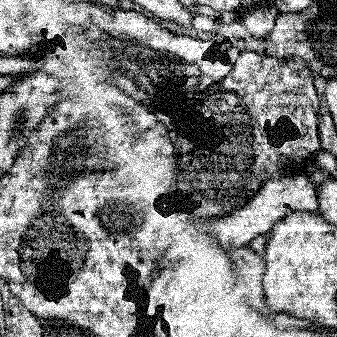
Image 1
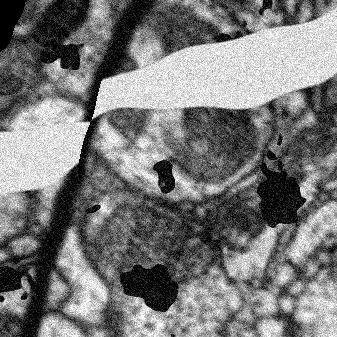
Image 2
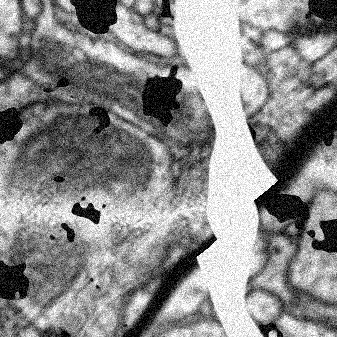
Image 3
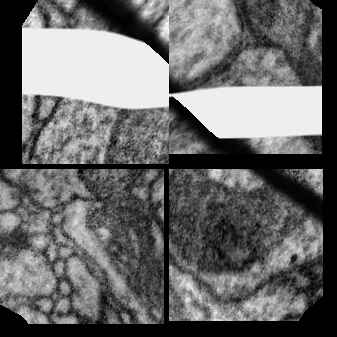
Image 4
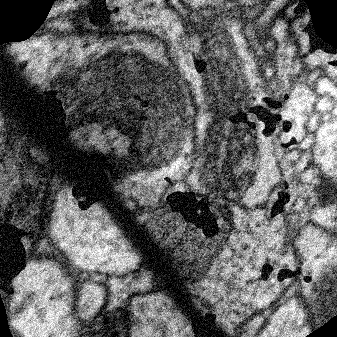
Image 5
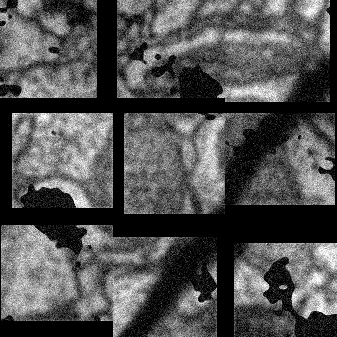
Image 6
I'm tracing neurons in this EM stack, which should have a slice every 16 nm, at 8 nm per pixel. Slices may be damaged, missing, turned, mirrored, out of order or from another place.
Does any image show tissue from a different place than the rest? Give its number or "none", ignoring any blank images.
none

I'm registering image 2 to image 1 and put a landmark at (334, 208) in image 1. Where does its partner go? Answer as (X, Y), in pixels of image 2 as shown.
(58, 325)

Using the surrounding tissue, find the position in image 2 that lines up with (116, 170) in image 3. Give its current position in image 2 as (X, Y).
(197, 142)

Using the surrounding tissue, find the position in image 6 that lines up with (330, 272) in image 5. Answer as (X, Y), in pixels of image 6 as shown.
(8, 41)

